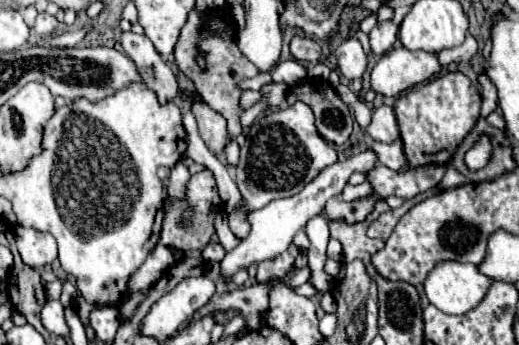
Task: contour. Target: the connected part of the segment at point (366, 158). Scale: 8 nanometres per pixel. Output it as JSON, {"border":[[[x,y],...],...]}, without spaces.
{"border":[[[366,149],[366,151],[358,153],[358,155],[352,155],[352,157],[346,159],[346,161],[338,161],[338,163],[326,167],[326,169],[324,169],[312,183],[308,183],[300,193],[296,193],[296,195],[292,195],[292,197],[286,197],[286,199],[276,199],[276,201],[268,203],[268,205],[262,207],[262,209],[246,211],[246,221],[250,223],[250,233],[248,233],[248,237],[244,237],[244,239],[240,241],[238,247],[234,247],[232,251],[226,253],[226,257],[224,257],[224,261],[222,261],[222,275],[230,277],[230,275],[236,273],[238,267],[248,267],[248,265],[252,265],[252,263],[260,263],[260,261],[264,261],[264,259],[272,259],[272,257],[284,253],[284,251],[290,247],[294,235],[296,235],[300,229],[304,229],[306,223],[308,223],[312,217],[316,217],[316,215],[320,215],[320,213],[324,211],[326,201],[328,201],[330,197],[342,193],[342,189],[344,189],[344,185],[348,183],[348,179],[350,179],[352,173],[364,173],[364,175],[368,175],[368,173],[376,167],[376,163],[378,163],[378,155],[376,155],[372,149]]]}

